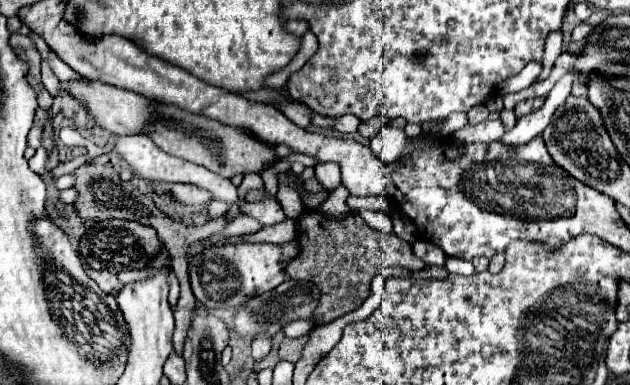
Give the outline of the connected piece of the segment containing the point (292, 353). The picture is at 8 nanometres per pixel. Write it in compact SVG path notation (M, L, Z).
M309 334L301 336L301 338L295 338L295 340L289 340L285 338L281 342L281 348L279 348L279 356L285 358L285 360L291 360L291 362L297 362L301 358L301 352L303 352L303 346L307 344L309 340Z

